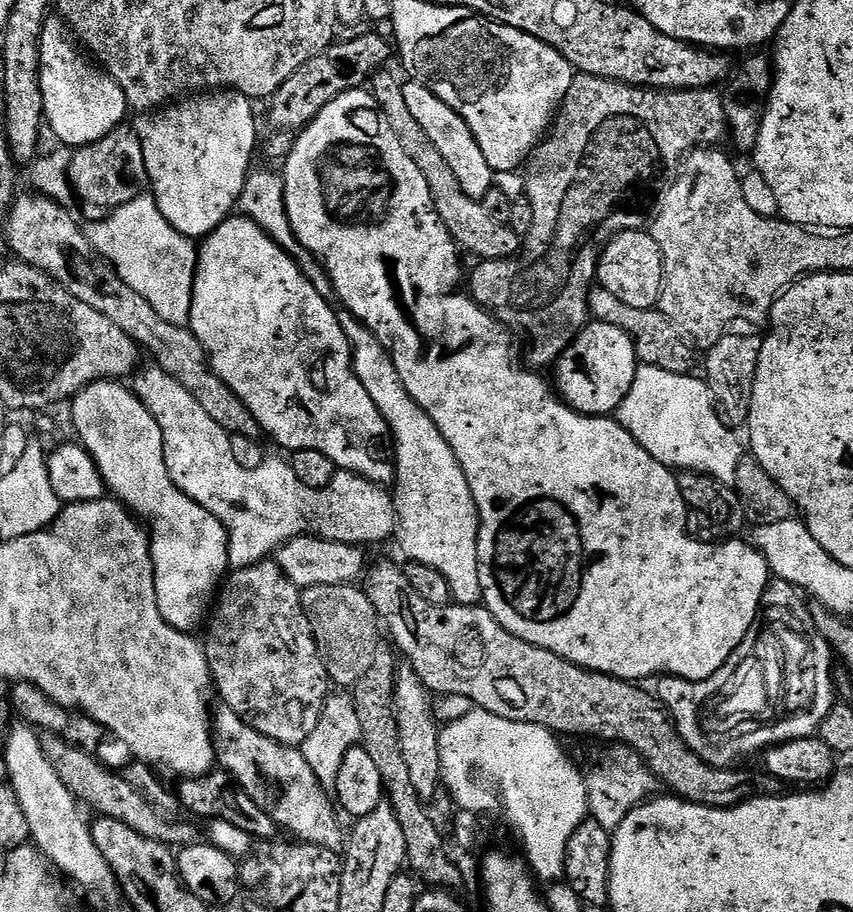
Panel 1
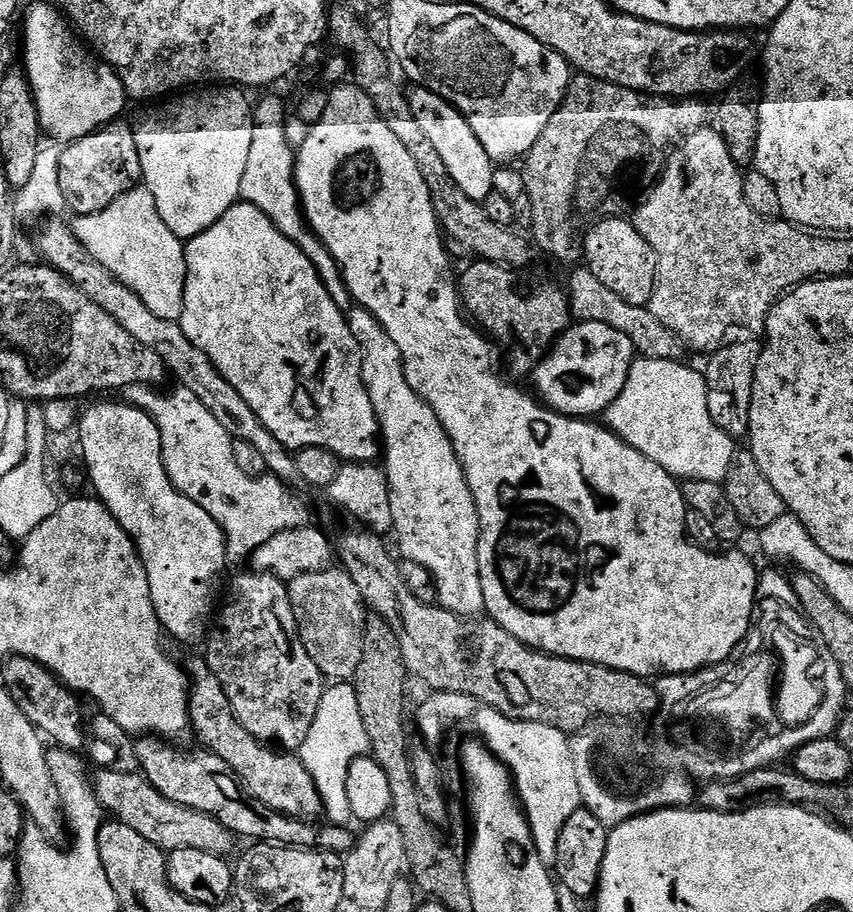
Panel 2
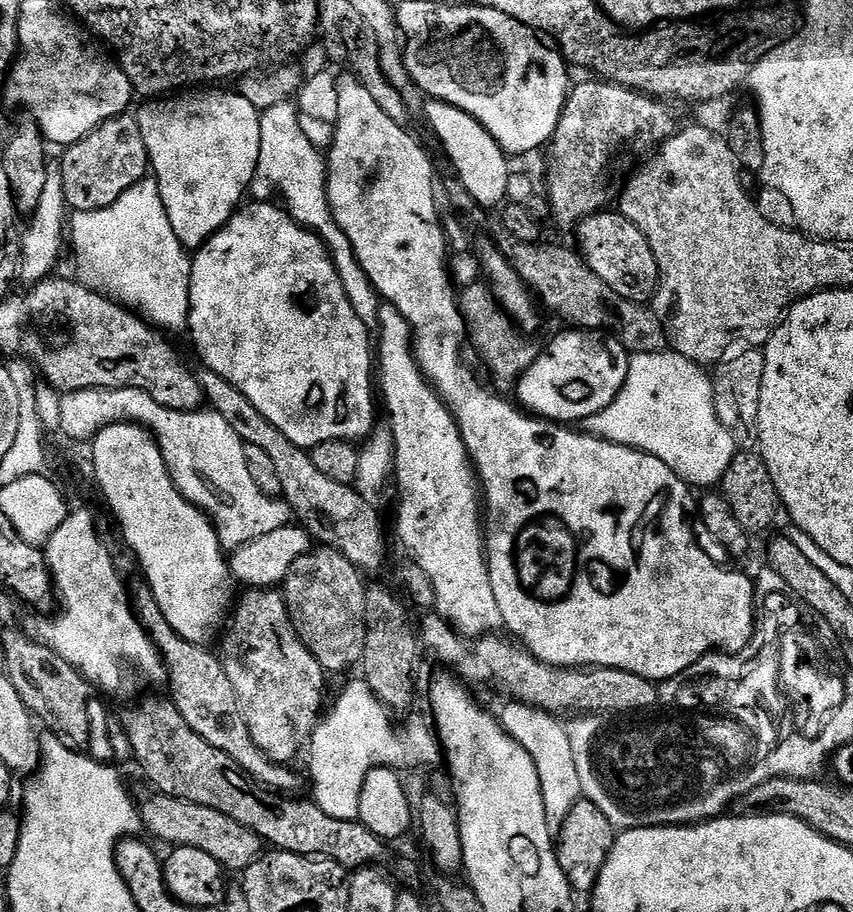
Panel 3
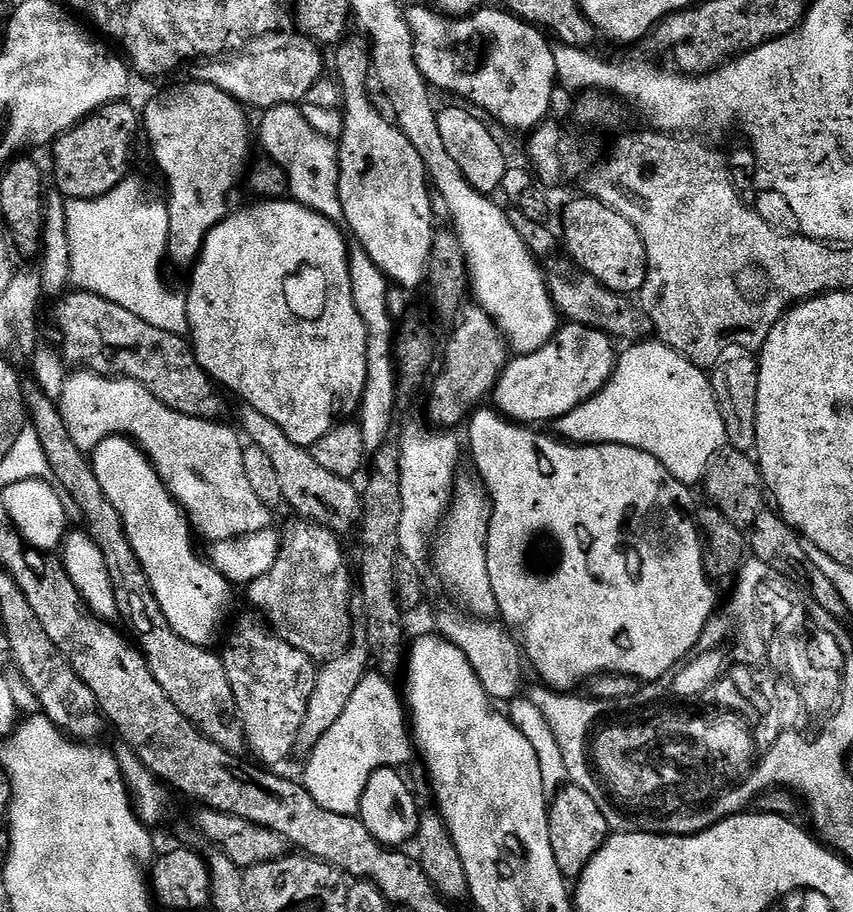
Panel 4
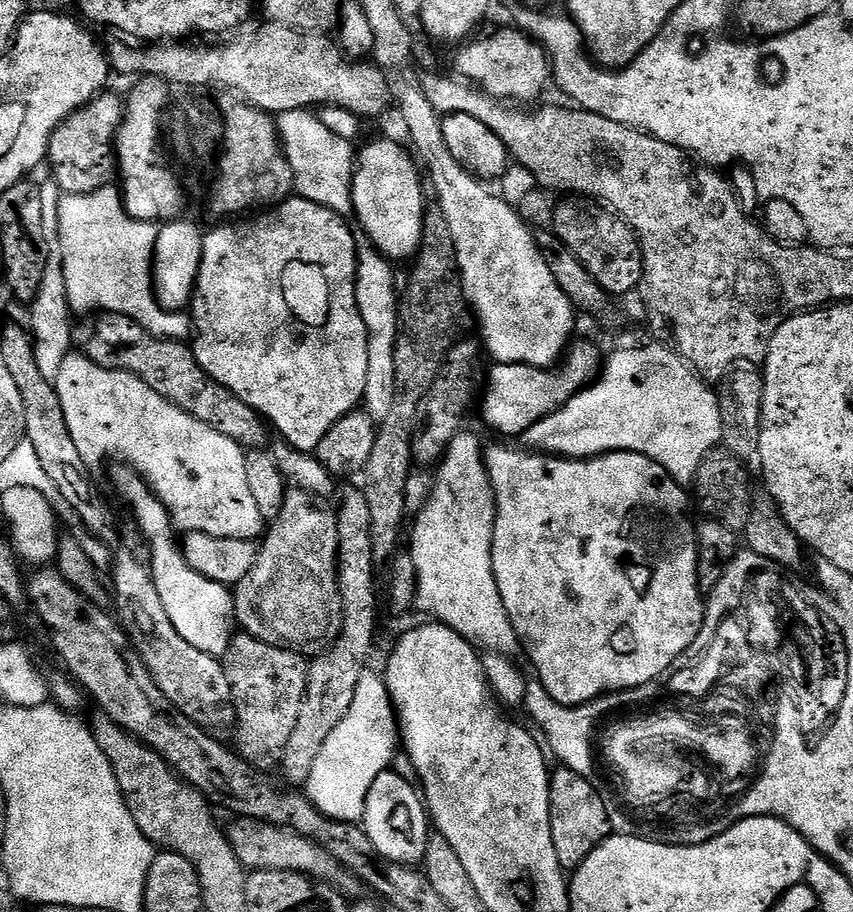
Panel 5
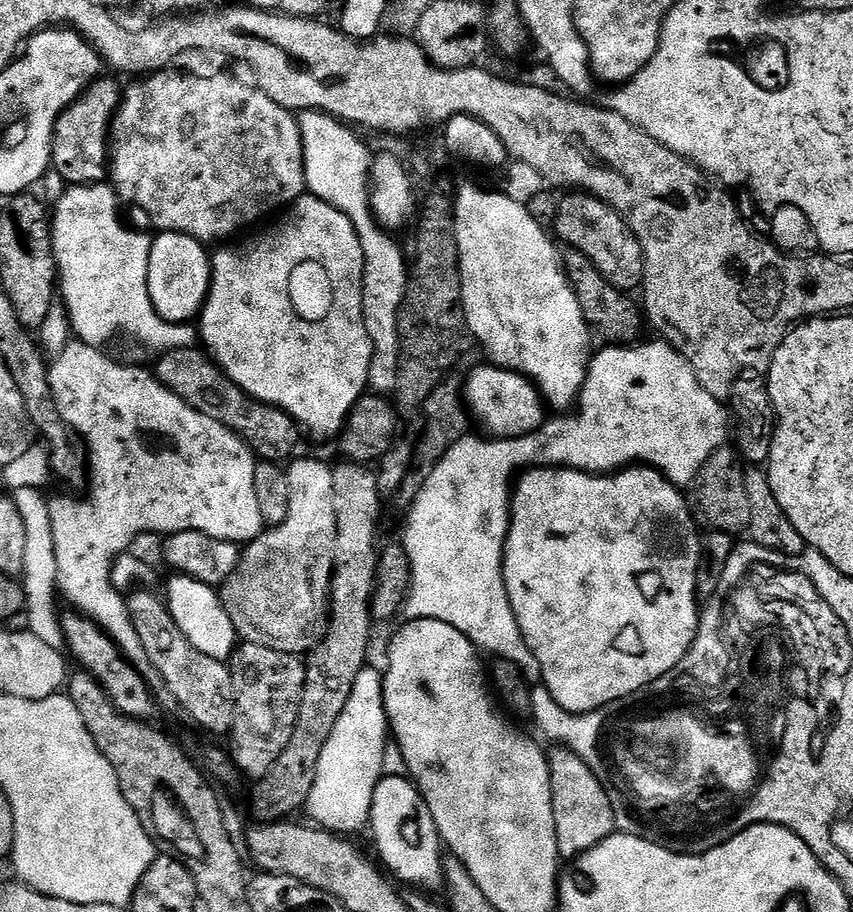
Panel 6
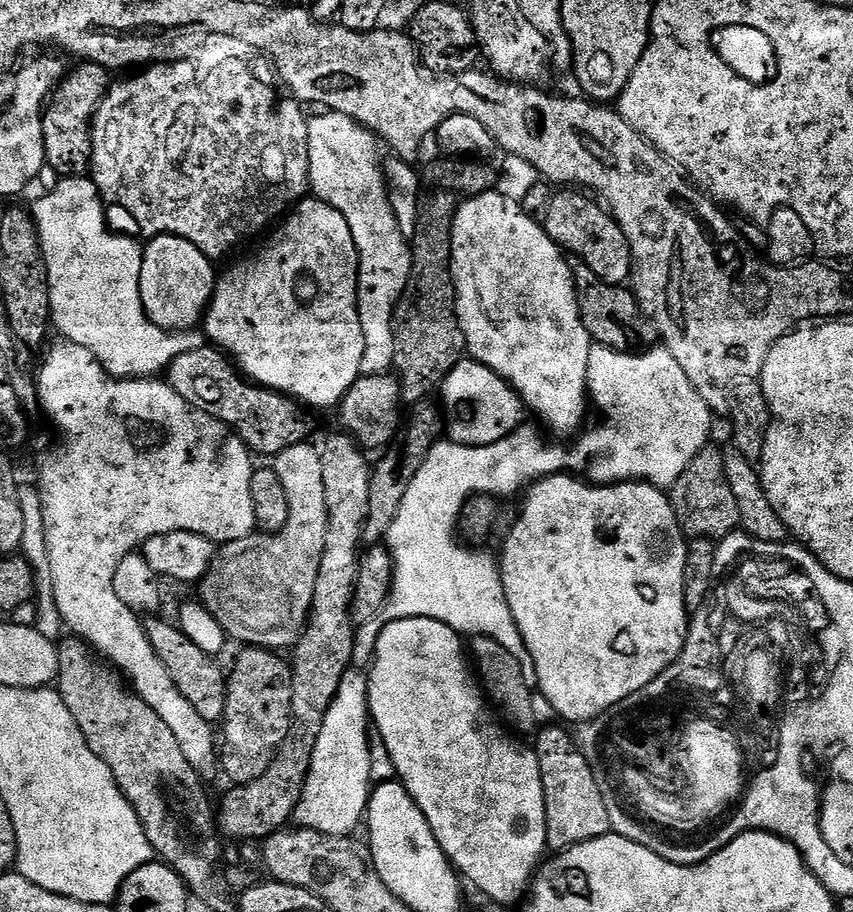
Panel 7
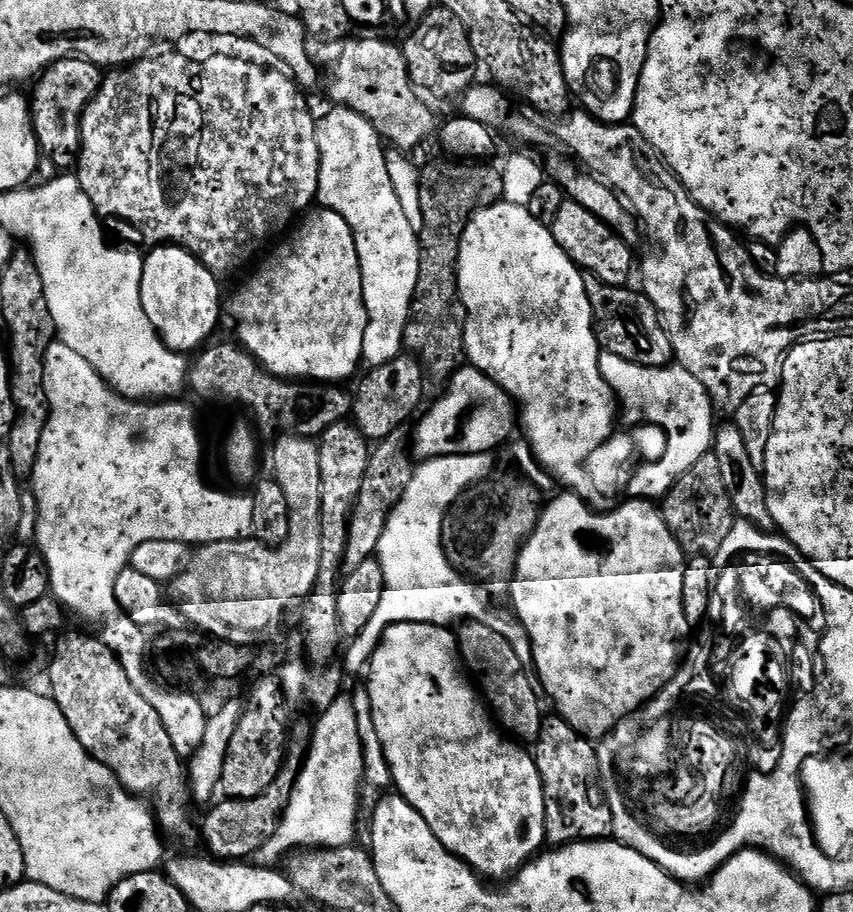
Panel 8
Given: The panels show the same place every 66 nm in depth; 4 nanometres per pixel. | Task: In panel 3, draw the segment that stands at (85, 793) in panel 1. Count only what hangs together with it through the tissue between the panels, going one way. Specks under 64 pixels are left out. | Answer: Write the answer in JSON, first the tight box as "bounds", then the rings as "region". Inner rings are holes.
{"bounds":[139,795,261,874],"region":[[[151,795],[145,798],[144,805],[139,805],[140,819],[145,829],[149,828],[158,839],[165,840],[168,846],[204,850],[211,858],[216,859],[223,869],[236,874],[243,873],[244,869],[261,855],[260,836],[246,826],[234,822],[234,818],[226,818],[226,814],[210,810],[210,806],[186,802],[173,796]]]}

